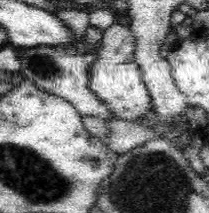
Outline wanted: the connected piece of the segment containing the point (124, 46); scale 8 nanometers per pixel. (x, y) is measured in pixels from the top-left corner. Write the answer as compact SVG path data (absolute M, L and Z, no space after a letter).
M114 16L111 20L114 21L114 25L103 33L103 39L99 43L101 49L94 63L90 65L91 89L94 89L95 96L99 97L119 119L140 120L153 110L153 105L141 71L135 64L135 36L128 27L118 25Z

